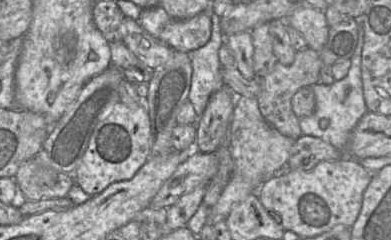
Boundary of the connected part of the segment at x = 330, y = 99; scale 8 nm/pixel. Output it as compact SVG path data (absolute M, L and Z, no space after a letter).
M359 24L358 28L358 42L356 49L350 59L351 66L349 69L348 74L340 80L336 80L332 84L323 84L318 82L315 85L311 86L311 89L315 96L315 110L311 116L299 118L300 119L300 128L302 131L302 135L314 136L321 138L327 143L332 144L335 148L339 149L340 151L346 153L345 155L351 157L347 153L348 144L350 141L351 133L360 119L369 112L367 106L365 104L365 100L363 97L363 84L361 78L361 54L362 48L364 44L364 30L361 24Z

